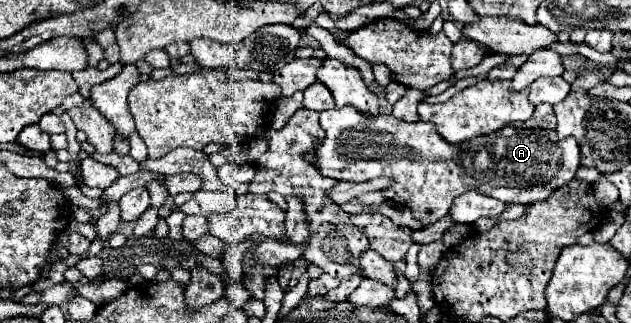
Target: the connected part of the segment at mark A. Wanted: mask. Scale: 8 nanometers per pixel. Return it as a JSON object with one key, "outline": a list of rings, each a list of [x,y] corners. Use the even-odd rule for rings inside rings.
{"outline":[[[344,106],[340,110],[330,108],[320,112],[320,126],[324,128],[326,138],[314,150],[316,154],[314,166],[322,176],[334,178],[340,182],[354,182],[354,184],[388,176],[392,178],[392,184],[386,190],[382,190],[382,196],[400,206],[408,206],[412,216],[420,220],[424,226],[444,218],[448,214],[448,208],[452,206],[452,200],[468,190],[476,190],[486,196],[498,196],[498,198],[502,196],[502,200],[508,204],[532,204],[538,200],[546,200],[554,190],[558,190],[562,184],[574,178],[582,160],[578,142],[572,136],[558,140],[556,130],[544,130],[544,128],[528,130],[528,128],[506,126],[488,136],[478,136],[462,144],[450,144],[440,138],[440,134],[436,132],[436,126],[430,122],[410,124],[394,116],[382,116],[382,114],[364,116],[354,106]],[[456,146],[478,146],[478,152],[456,148]]]}

